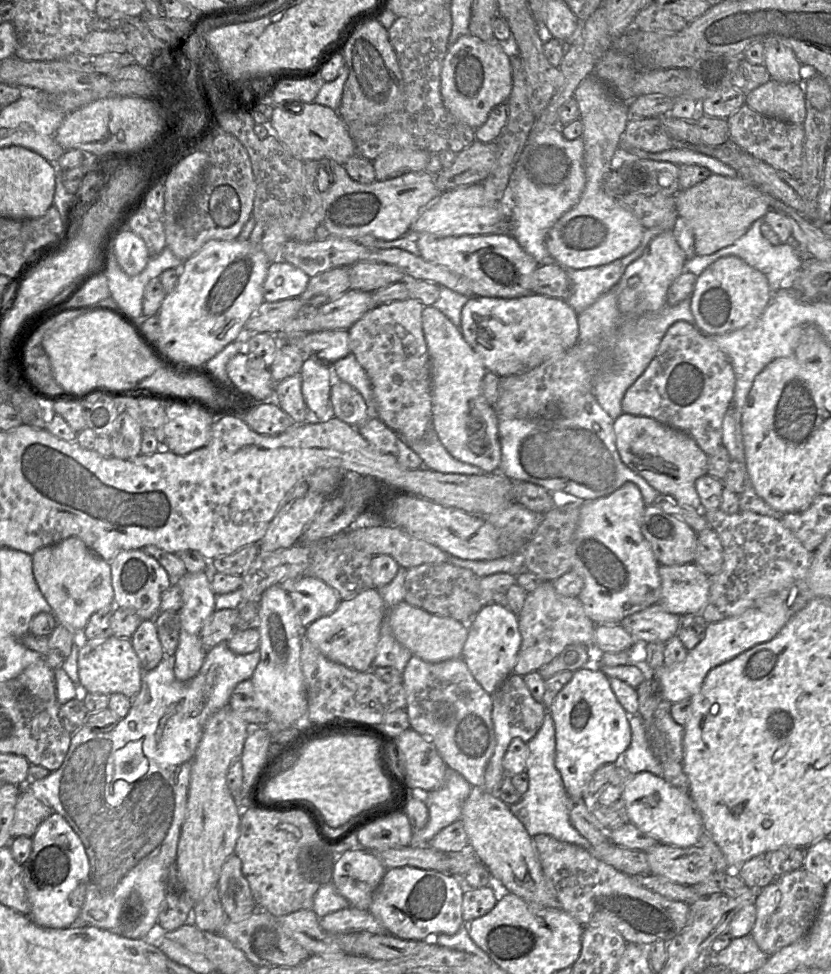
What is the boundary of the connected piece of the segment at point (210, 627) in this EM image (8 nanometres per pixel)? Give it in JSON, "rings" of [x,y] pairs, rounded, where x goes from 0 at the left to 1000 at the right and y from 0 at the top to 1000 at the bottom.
{"rings":[[[288,624],[259,627],[245,639],[239,655],[249,669],[266,659],[274,658],[284,649],[307,645],[307,641],[292,643]]]}

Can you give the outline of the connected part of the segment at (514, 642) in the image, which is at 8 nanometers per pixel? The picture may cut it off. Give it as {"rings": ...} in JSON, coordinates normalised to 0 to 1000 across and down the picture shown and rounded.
{"rings":[[[591,618],[562,642],[563,652],[555,676],[576,703],[591,714],[617,691],[621,683],[628,659],[623,633],[613,624]]]}

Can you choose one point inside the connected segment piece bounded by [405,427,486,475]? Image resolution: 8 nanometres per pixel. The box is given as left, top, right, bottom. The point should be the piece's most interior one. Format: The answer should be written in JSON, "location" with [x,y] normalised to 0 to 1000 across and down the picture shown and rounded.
{"location":[522,467]}

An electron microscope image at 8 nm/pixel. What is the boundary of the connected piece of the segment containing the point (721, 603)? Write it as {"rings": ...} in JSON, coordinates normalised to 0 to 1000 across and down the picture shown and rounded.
{"rings":[[[866,522],[845,526],[853,540],[865,549],[871,566],[868,585],[853,593],[853,614],[844,627],[850,640],[889,632],[907,623],[912,615],[952,605],[971,592],[978,568],[937,533],[905,525],[874,528]]]}

